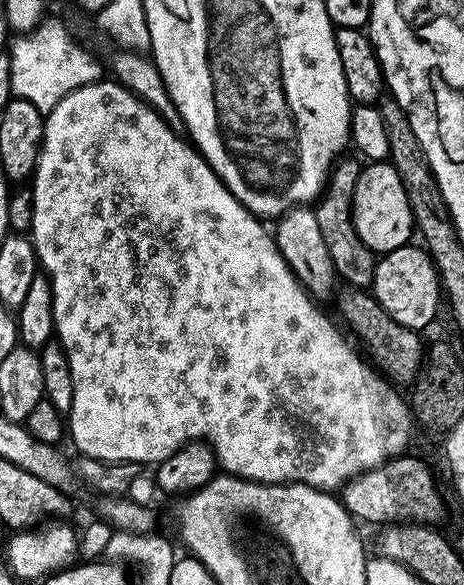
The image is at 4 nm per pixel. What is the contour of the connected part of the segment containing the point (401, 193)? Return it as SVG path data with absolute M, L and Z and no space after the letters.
M372 161L361 170L358 177L358 185L354 189L354 201L352 202L352 220L356 226L356 232L361 244L373 253L387 253L399 247L409 246L411 235L414 235L412 221L412 209L410 201L406 197L406 189L402 185L402 177L388 161Z

